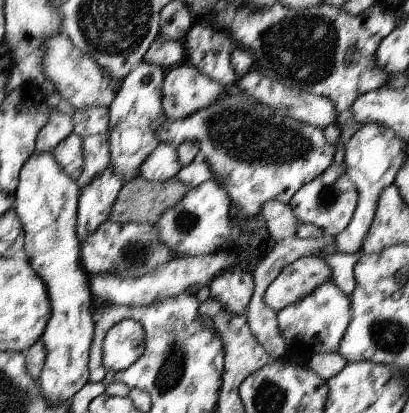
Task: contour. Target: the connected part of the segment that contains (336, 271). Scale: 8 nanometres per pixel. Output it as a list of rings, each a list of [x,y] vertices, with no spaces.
[[[358,249],[358,253],[320,253],[320,257],[332,267],[332,279],[337,286],[347,295],[351,296],[356,281],[354,277],[354,266],[364,253],[363,249]]]

